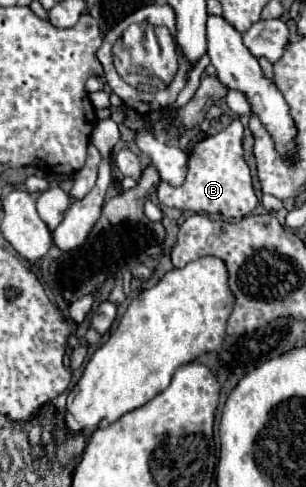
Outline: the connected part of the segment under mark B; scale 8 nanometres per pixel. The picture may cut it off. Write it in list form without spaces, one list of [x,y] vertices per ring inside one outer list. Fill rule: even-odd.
[[[235,118],[225,130],[203,138],[189,156],[189,168],[185,182],[181,186],[171,186],[161,182],[157,188],[157,200],[163,206],[179,208],[185,212],[207,212],[209,216],[223,218],[243,218],[255,210],[259,204],[253,186],[249,166],[243,158],[243,124]]]

